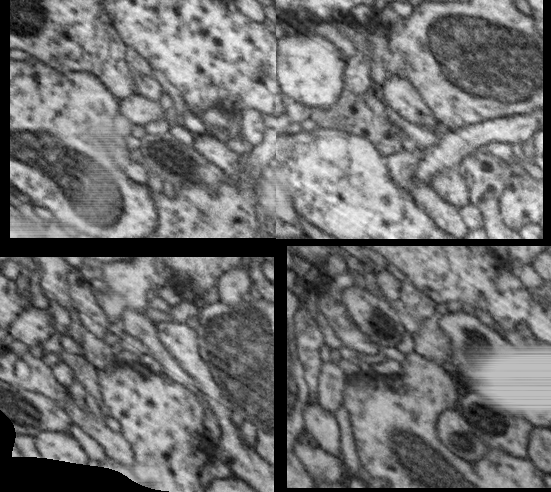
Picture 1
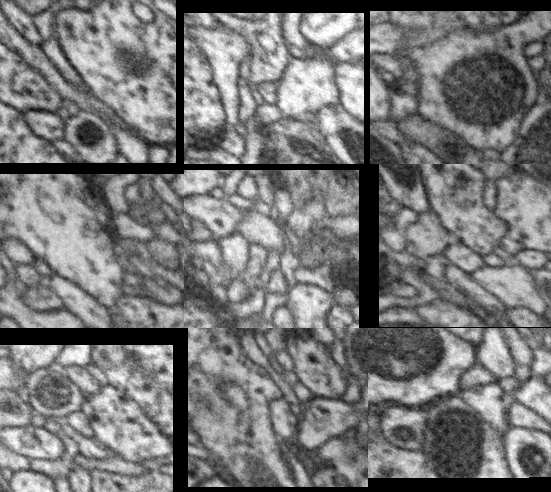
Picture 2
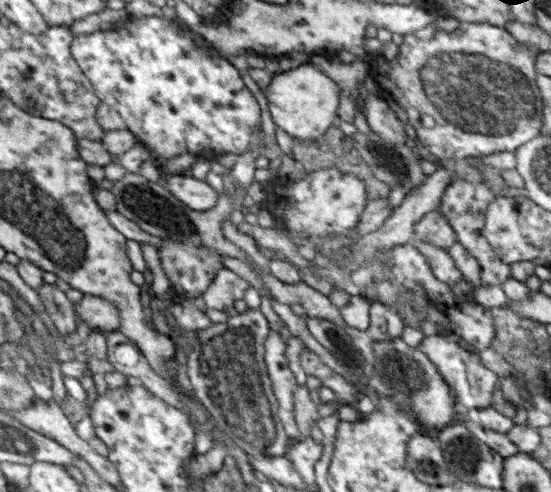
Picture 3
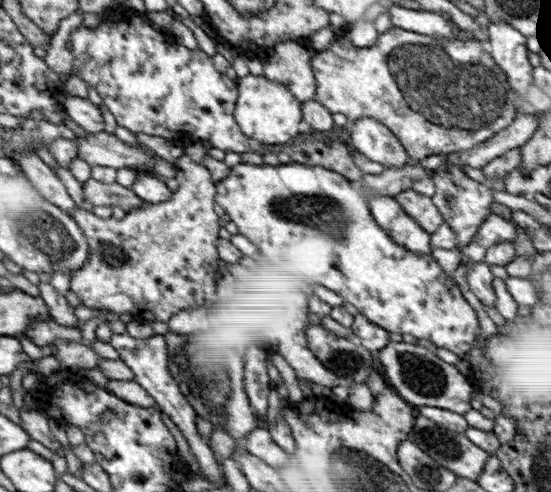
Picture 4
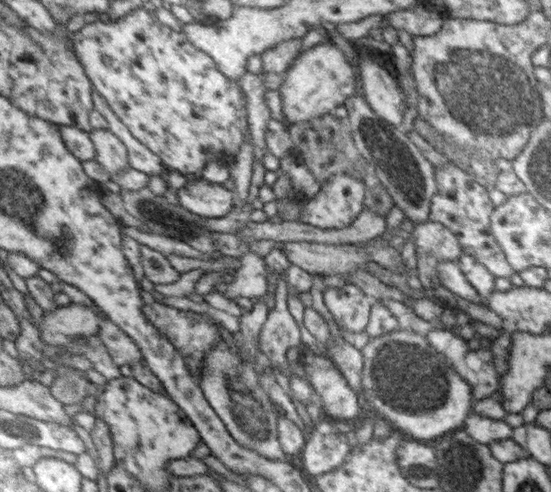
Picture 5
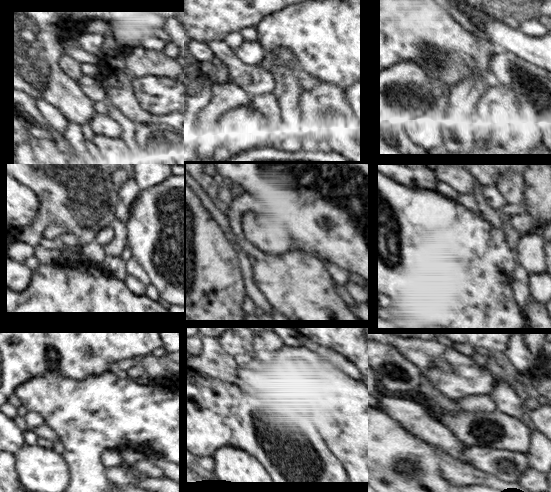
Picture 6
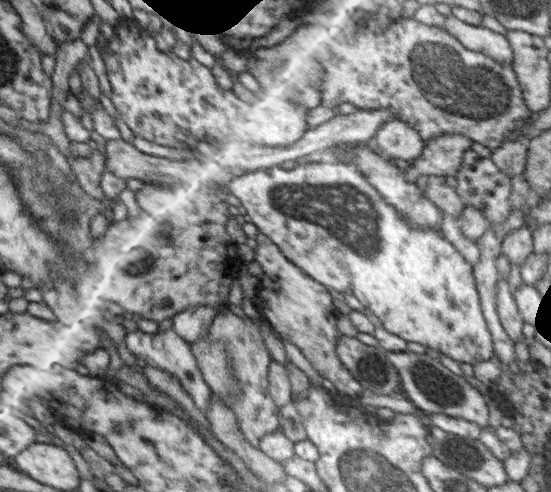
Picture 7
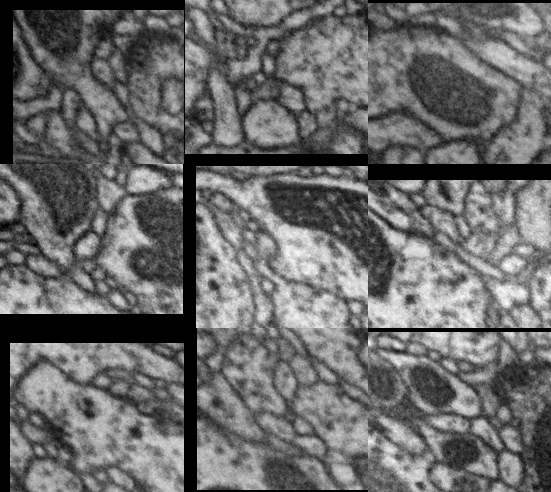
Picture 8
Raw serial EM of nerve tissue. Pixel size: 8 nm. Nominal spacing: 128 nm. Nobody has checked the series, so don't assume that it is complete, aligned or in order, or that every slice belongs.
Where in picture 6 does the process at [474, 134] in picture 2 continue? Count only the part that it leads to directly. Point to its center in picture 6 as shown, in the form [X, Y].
[348, 38]

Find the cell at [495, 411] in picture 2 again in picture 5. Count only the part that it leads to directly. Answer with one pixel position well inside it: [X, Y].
[484, 430]

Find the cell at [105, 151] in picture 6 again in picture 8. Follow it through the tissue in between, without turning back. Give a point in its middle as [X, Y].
[336, 233]

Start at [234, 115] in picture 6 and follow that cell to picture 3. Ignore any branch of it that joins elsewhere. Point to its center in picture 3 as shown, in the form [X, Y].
[304, 103]

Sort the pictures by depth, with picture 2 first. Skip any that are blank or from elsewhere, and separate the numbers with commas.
2, 5, 3, 1, 4, 7, 8, 6

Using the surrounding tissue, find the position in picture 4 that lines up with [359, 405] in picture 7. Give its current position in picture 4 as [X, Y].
[341, 402]

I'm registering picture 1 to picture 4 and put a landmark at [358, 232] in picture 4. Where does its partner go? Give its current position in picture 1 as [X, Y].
[390, 201]

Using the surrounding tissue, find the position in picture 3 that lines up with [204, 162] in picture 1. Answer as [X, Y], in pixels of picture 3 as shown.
[173, 204]

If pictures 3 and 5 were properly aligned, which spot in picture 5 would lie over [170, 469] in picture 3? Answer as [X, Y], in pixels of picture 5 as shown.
[170, 468]

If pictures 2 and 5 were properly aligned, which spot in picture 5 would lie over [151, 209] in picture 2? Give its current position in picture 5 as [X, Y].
[168, 223]

